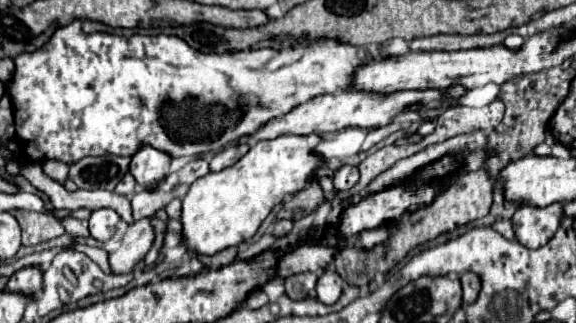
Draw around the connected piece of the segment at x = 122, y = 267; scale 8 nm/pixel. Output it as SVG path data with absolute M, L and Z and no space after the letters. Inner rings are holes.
M139 219L127 227L119 249L109 253L111 273L123 275L131 273L133 267L145 257L145 253L153 245L153 227L151 219Z

